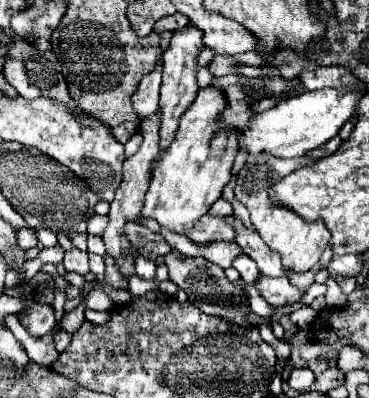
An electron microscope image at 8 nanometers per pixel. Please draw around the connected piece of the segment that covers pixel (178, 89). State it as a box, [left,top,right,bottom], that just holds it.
[157,27,203,159]

